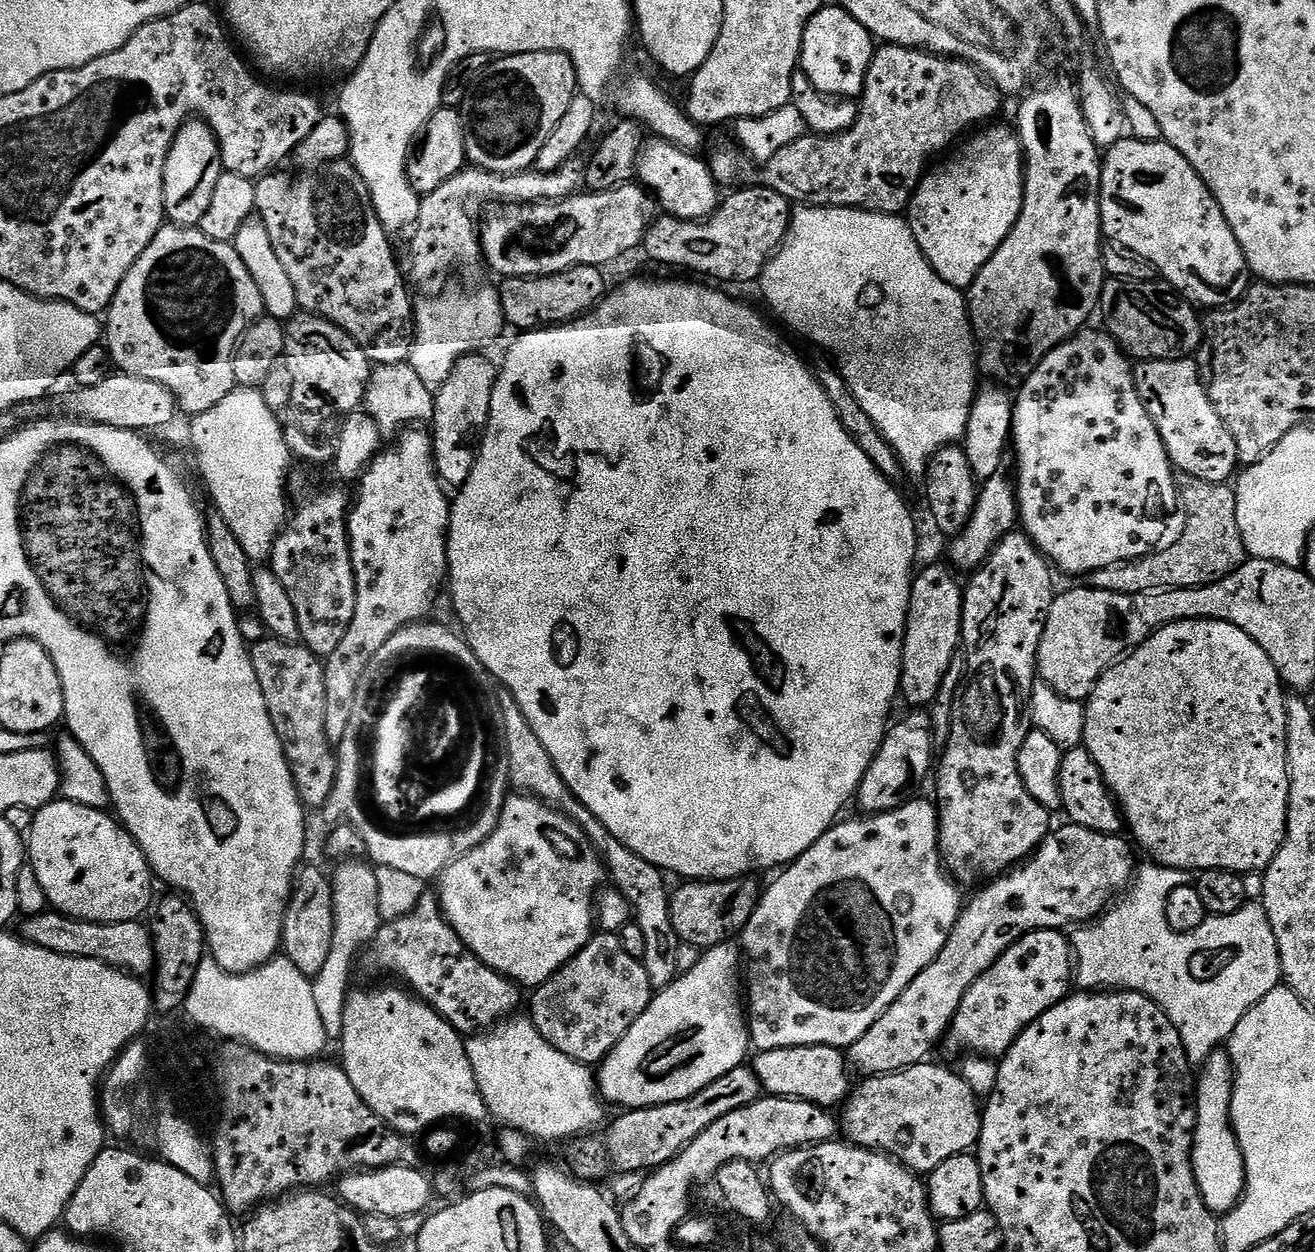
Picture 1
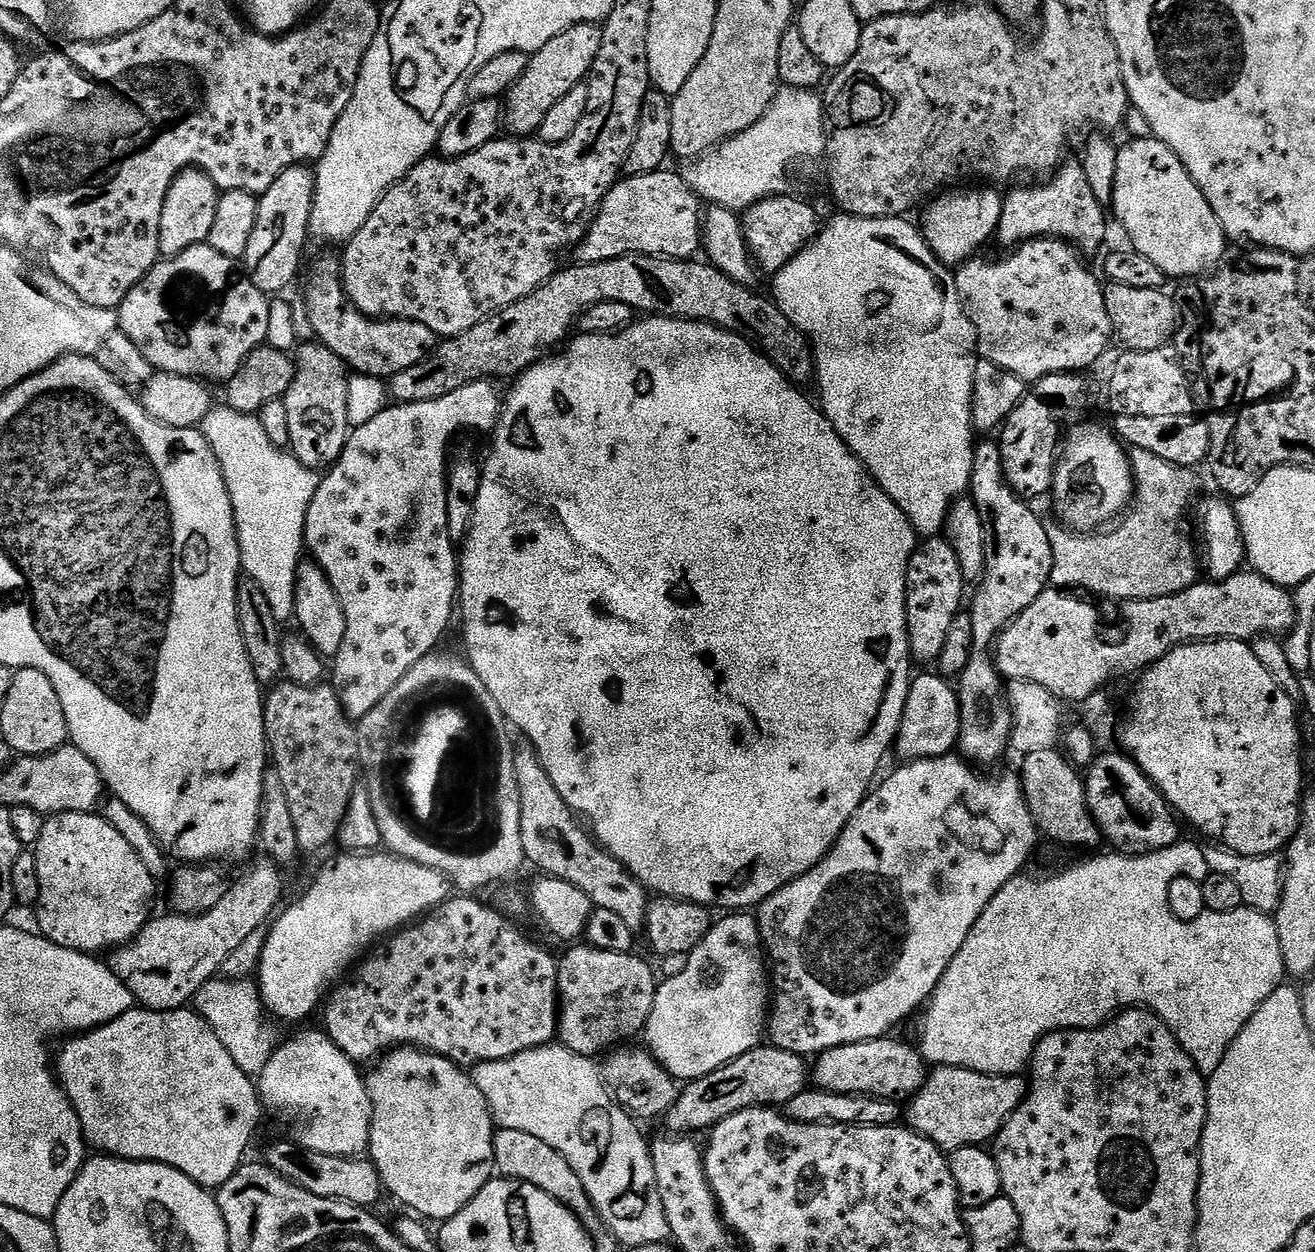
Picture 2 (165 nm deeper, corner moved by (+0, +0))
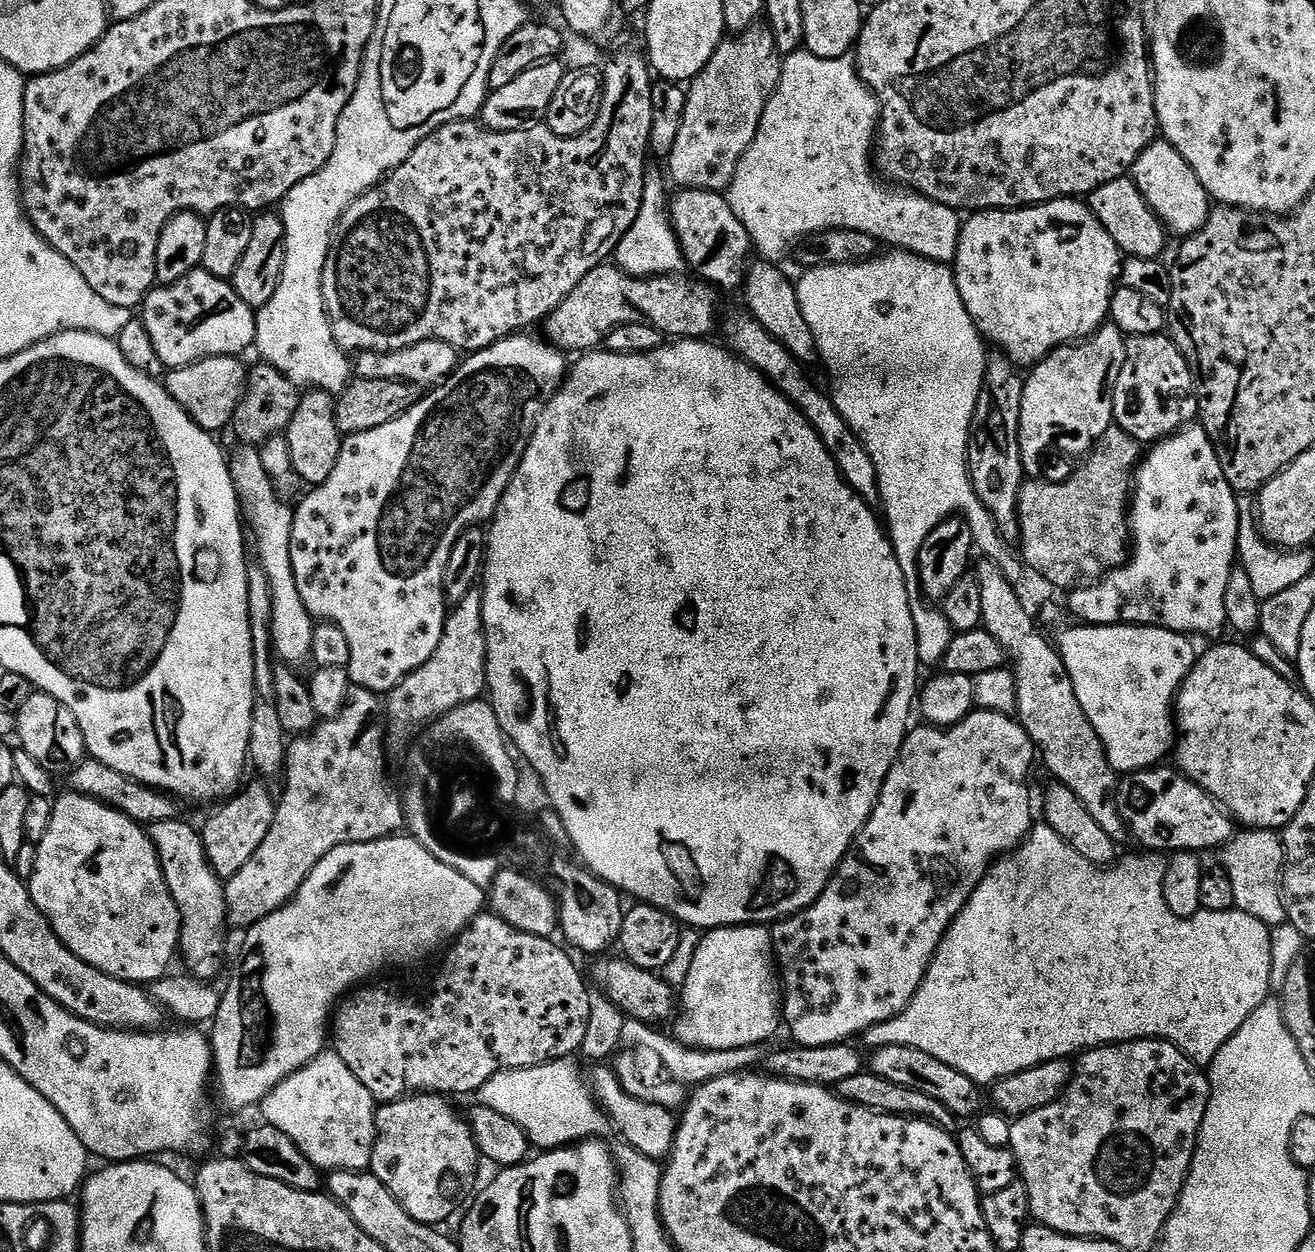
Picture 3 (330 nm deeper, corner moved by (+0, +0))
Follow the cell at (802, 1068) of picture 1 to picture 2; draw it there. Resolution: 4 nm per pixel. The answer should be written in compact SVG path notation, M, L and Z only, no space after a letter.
M892 1039L863 1040L857 1044L843 1044L819 1053L810 1072L815 1087L825 1088L827 1092L838 1094L877 1096L883 1100L907 1101L924 1085L926 1061L920 1055L919 1047L912 1045L911 1048L900 1040Z

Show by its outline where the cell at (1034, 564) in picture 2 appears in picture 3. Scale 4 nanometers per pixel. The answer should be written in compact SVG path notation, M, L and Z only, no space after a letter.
M996 354L989 359L968 439L968 473L972 476L972 485L978 498L982 498L982 506L994 514L994 522L998 522L1002 538L1009 542L1019 541L1020 538L1018 498L1020 485L1026 480L1018 446L1024 381L1021 369L1007 356Z

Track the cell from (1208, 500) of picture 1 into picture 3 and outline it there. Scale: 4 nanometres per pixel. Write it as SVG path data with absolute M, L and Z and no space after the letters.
M1115 426L1106 430L1098 443L1092 445L1084 465L1069 480L1043 484L1043 479L1032 478L1020 485L1018 522L1019 547L1024 547L1022 559L1044 580L1056 588L1072 590L1081 582L1092 582L1113 568L1122 568L1130 559L1130 481L1142 459L1142 445L1126 430Z

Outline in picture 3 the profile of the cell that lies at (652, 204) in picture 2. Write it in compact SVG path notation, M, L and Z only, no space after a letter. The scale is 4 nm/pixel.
M693 188L677 191L670 200L670 215L687 267L717 289L739 289L748 274L748 255L753 255L754 245L746 234L746 226L742 226L734 210L730 210L727 195Z

